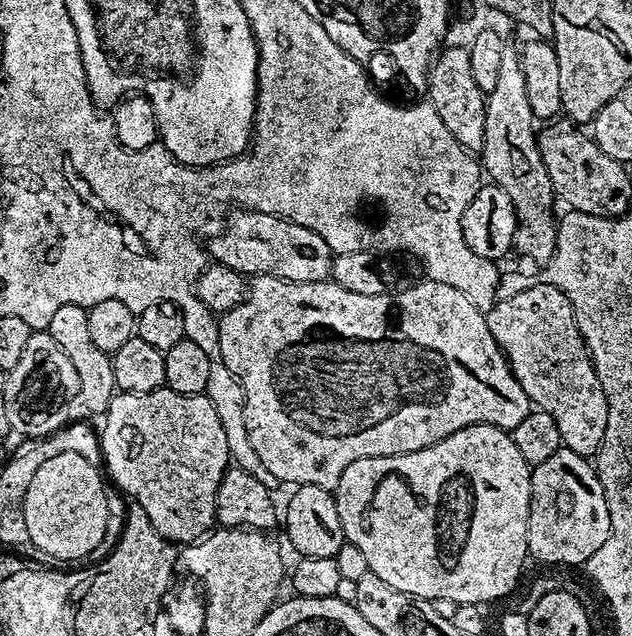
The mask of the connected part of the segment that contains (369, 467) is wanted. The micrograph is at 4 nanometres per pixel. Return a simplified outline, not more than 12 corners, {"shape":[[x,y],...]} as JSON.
{"shape":[[505,428],[356,461],[346,543],[419,600],[487,606],[528,560]]}

